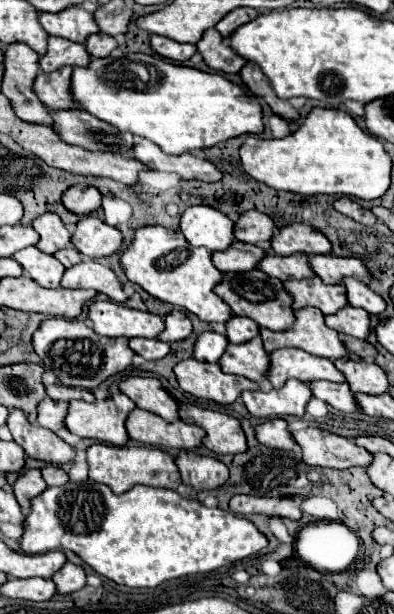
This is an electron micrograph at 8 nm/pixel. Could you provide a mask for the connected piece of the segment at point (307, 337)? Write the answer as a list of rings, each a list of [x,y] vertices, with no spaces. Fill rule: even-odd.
[[[303,308],[303,310],[297,310],[295,314],[297,314],[297,320],[293,328],[287,332],[273,332],[273,330],[261,328],[263,346],[267,352],[293,346],[329,360],[339,360],[349,356],[349,350],[341,342],[339,332],[331,330],[325,324],[323,312],[315,308]]]

